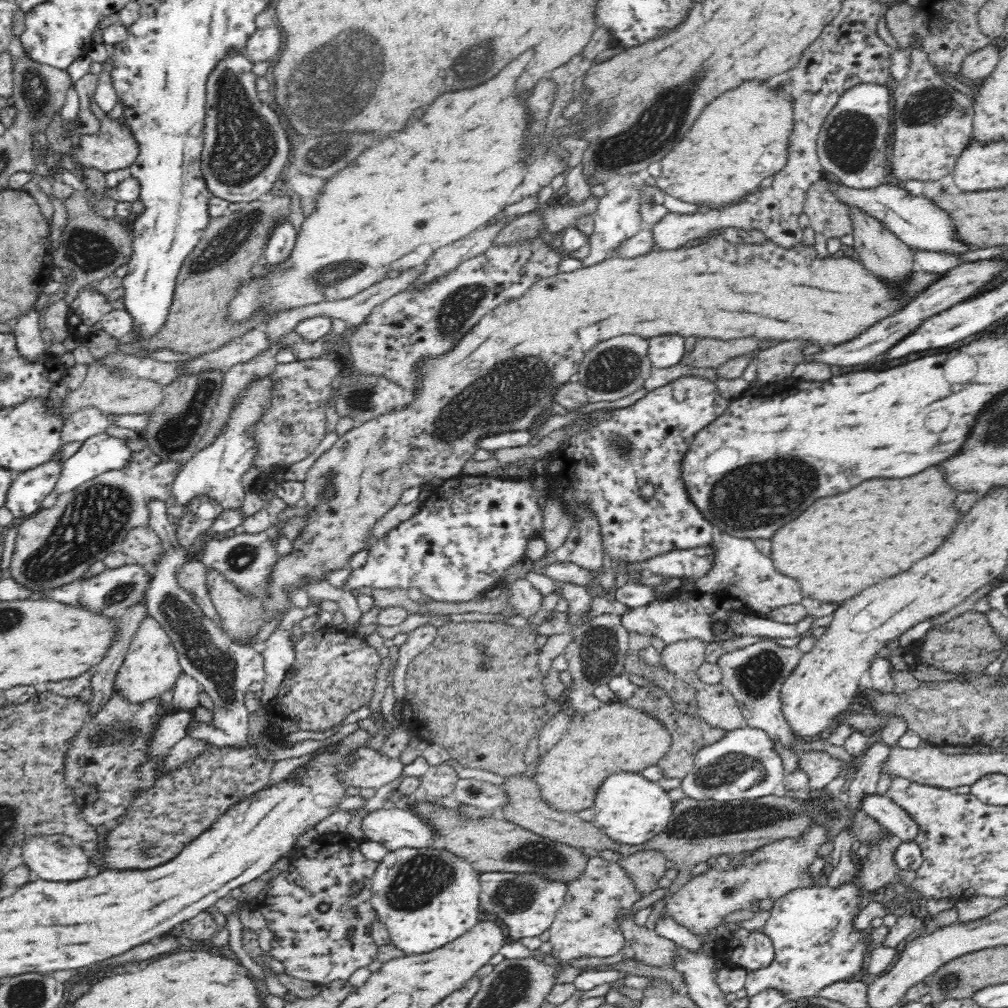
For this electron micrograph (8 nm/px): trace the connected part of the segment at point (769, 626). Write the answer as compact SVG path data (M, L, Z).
M736 610L729 612L727 625L737 636L768 636L772 638L792 638L806 632L812 626L812 617L806 615L795 624L776 622L769 617L742 614Z

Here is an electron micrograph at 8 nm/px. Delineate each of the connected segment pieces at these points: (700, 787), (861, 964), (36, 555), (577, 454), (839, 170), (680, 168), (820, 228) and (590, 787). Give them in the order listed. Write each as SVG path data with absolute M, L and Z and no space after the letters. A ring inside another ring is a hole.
M738 728L727 732L724 738L699 750L694 766L681 779L681 788L694 800L730 801L767 797L780 792L787 773L772 739L758 728Z
M854 880L837 887L812 885L808 888L797 888L774 901L763 931L773 943L775 958L770 966L749 972L744 984L748 997L773 989L780 991L786 1001L804 1001L817 997L820 990L834 982L852 981L854 976L858 976L866 966L871 949L869 928L854 928L854 918L863 909L859 906L860 902L862 890Z
M147 447L139 452L132 451L130 462L126 464L126 468L112 469L110 472L104 472L104 474L100 474L100 476L96 476L96 478L92 478L88 480L88 482L84 482L84 484L82 484L80 487L63 493L57 499L57 502L52 504L50 508L41 508L39 512L36 512L34 515L30 515L28 518L23 518L21 521L18 521L18 536L15 538L14 551L12 553L10 561L10 570L7 575L16 580L16 582L19 582L19 584L22 584L23 586L34 590L37 592L37 594L38 592L41 592L41 599L46 599L46 597L42 597L44 590L52 590L52 588L64 586L64 584L70 584L70 582L74 582L75 580L82 578L84 572L88 570L88 567L91 564L98 562L98 560L102 561L104 557L112 554L112 552L120 551L124 539L130 530L136 529L137 527L147 526L149 522L148 503L151 501L162 501L162 503L166 503L166 501L170 499L171 487L173 486L176 476L180 473L180 469L181 464L179 464L179 462L173 462L172 460L163 460L161 456L157 456L154 451Z
M690 375L649 391L628 407L575 418L572 423L580 425L580 432L560 442L560 447L546 458L552 465L544 474L550 495L560 499L572 524L576 510L589 508L593 512L602 531L602 552L607 552L615 563L643 562L672 551L708 546L717 531L690 500L681 464L694 435L718 418L729 401L710 379ZM586 421L592 421L590 428L585 426Z
M857 84L842 94L827 114L817 136L817 155L824 174L829 172L839 182L857 189L880 186L886 176L886 150L890 136L891 94L885 85Z
M750 80L710 102L690 130L692 132L686 134L676 148L662 158L661 173L655 178L656 187L678 200L692 204L712 203L716 208L730 205L758 188L764 178L774 176L786 166L788 142L794 130L792 102L784 100L782 88Z
M823 179L812 183L803 200L803 212L809 218L809 225L816 233L821 232L827 239L840 238L846 234L852 234L853 224L850 219L850 209L848 205L842 204L833 194L831 190L825 185L826 181Z
M622 701L602 704L590 712L590 716L574 716L568 730L568 736L541 756L533 777L541 797L552 808L562 812L578 813L590 808L596 790L608 774L640 772L646 766L656 764L671 748L671 734L659 720ZM580 720L590 720L590 724ZM594 734L598 738L592 738Z

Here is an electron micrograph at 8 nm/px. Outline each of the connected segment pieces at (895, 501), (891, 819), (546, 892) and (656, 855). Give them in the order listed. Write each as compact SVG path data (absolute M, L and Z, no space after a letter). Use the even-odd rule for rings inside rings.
M932 466L916 476L912 476L910 480L878 480L878 478L872 478L868 482L862 482L860 486L856 486L854 490L848 490L844 494L836 494L836 496L830 496L830 498L822 498L820 502L812 504L808 510L804 510L796 520L788 522L786 526L782 526L772 538L770 538L771 548L770 548L770 559L776 567L776 571L788 575L789 578L794 578L800 585L802 590L802 595L804 598L811 598L822 602L832 602L841 604L844 601L852 599L864 590L868 588L872 582L876 582L878 578L884 578L884 576L894 576L898 574L902 568L908 570L916 560L924 558L932 554L947 538L950 533L956 527L957 522L962 518L958 513L954 505L954 500L956 500L959 492L952 490L946 480L944 480L944 472L938 470L938 466Z
M886 794L862 798L860 808L877 820L886 832L896 834L903 842L914 841L918 836L918 823Z
M492 871L479 874L479 907L485 917L502 921L510 932L510 940L539 937L549 930L558 909L564 904L568 883L550 881L542 873Z
M658 849L636 851L616 862L626 869L642 897L648 896L658 887L658 880L664 876L669 866L664 853Z

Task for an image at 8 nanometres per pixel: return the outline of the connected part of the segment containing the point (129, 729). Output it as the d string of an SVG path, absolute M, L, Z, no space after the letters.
M114 692L106 704L100 706L98 714L84 722L82 729L70 740L64 777L74 791L74 801L90 825L96 827L126 814L136 792L144 792L154 786L155 769L167 755L147 756L147 748L158 730L156 726L163 717L157 716L158 709L166 709L166 713L176 712L171 706L163 708L159 704L159 696L140 704L130 704Z

